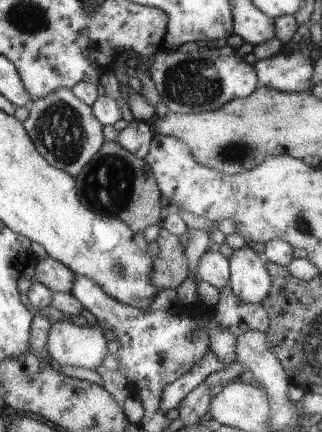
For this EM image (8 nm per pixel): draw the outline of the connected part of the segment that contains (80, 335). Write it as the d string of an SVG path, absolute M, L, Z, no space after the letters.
M52 321L46 351L56 366L95 369L108 353L108 339L98 325L79 326L74 322Z

